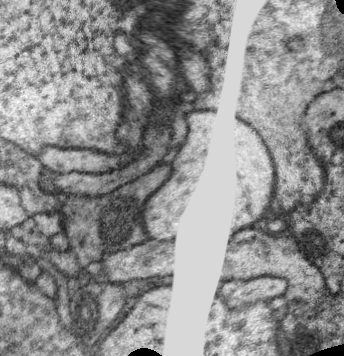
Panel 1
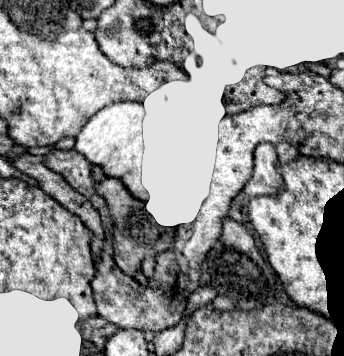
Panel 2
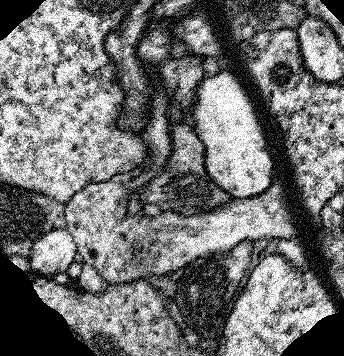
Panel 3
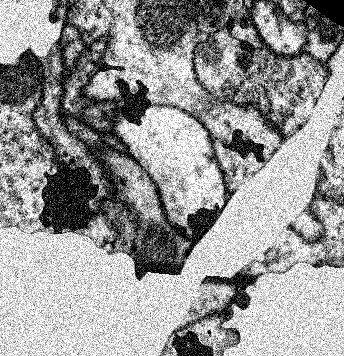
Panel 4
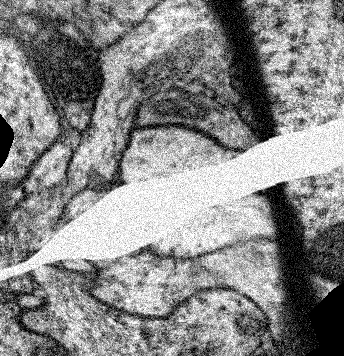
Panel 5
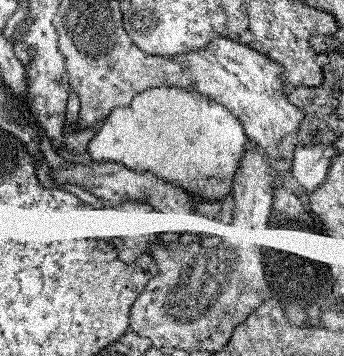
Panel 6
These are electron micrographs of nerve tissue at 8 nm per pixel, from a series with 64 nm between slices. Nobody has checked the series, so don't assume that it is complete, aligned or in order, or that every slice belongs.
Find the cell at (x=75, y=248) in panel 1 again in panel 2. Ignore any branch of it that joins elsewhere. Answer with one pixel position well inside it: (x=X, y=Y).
(x=139, y=230)

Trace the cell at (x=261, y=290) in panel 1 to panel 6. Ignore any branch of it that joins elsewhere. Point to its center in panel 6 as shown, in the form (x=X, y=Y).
(x=311, y=164)

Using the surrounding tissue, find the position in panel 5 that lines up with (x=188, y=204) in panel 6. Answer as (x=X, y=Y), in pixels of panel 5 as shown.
(x=201, y=111)

